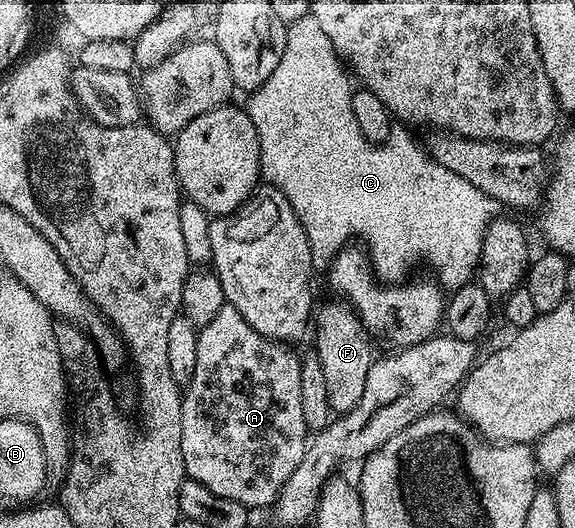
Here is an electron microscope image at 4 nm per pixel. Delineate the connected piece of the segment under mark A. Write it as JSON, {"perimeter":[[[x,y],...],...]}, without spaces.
{"perimeter":[[[227,302],[206,327],[199,329],[199,334],[198,362],[194,366],[194,378],[182,392],[182,458],[187,479],[202,482],[202,486],[214,490],[214,494],[222,498],[234,498],[234,502],[242,502],[242,506],[249,510],[264,507],[267,509],[280,497],[286,478],[290,478],[290,474],[298,470],[298,462],[302,462],[304,449],[310,443],[310,430],[302,418],[302,394],[298,390],[298,385],[302,382],[298,379],[300,356],[287,352],[283,343],[267,340],[265,336],[258,334],[258,330],[254,330],[254,326],[250,326],[250,322],[246,322],[246,318],[242,318],[242,314],[238,314],[238,310],[234,310],[234,306]]]}

